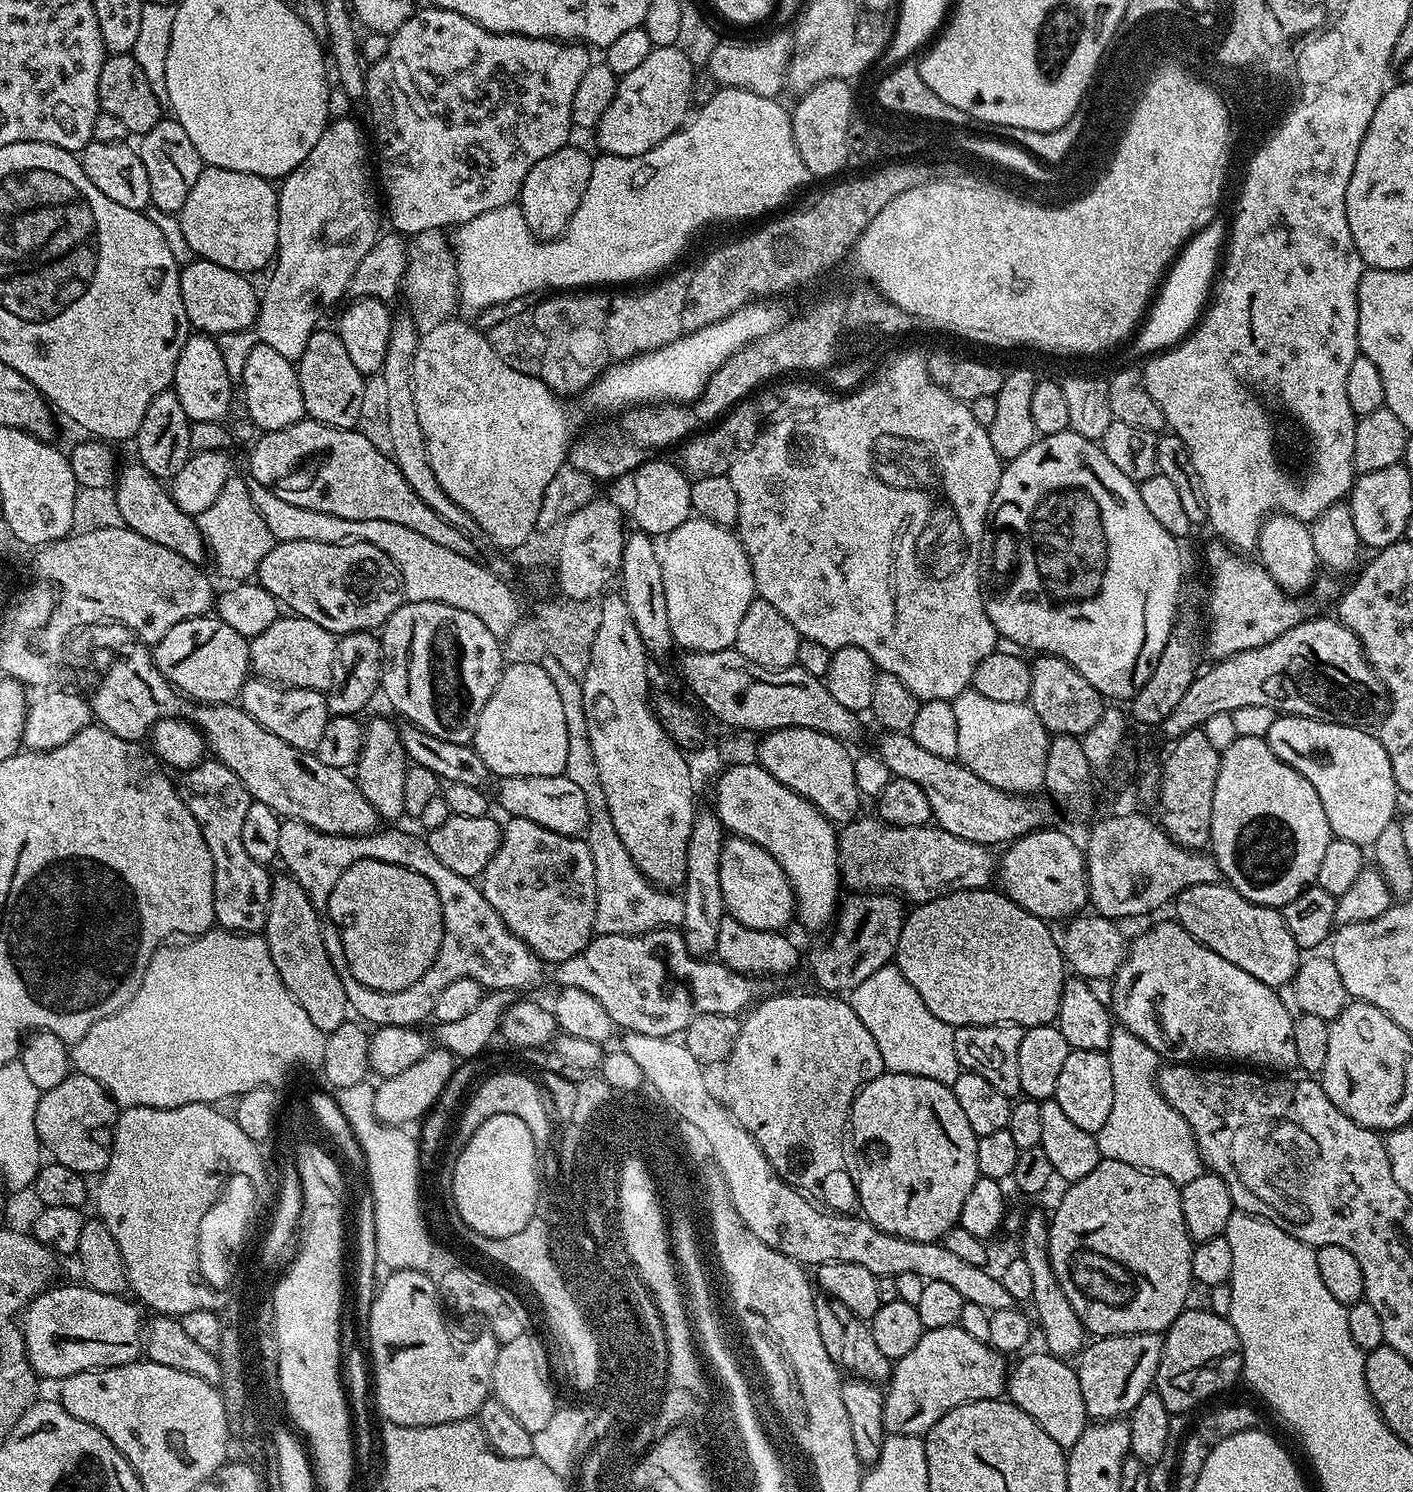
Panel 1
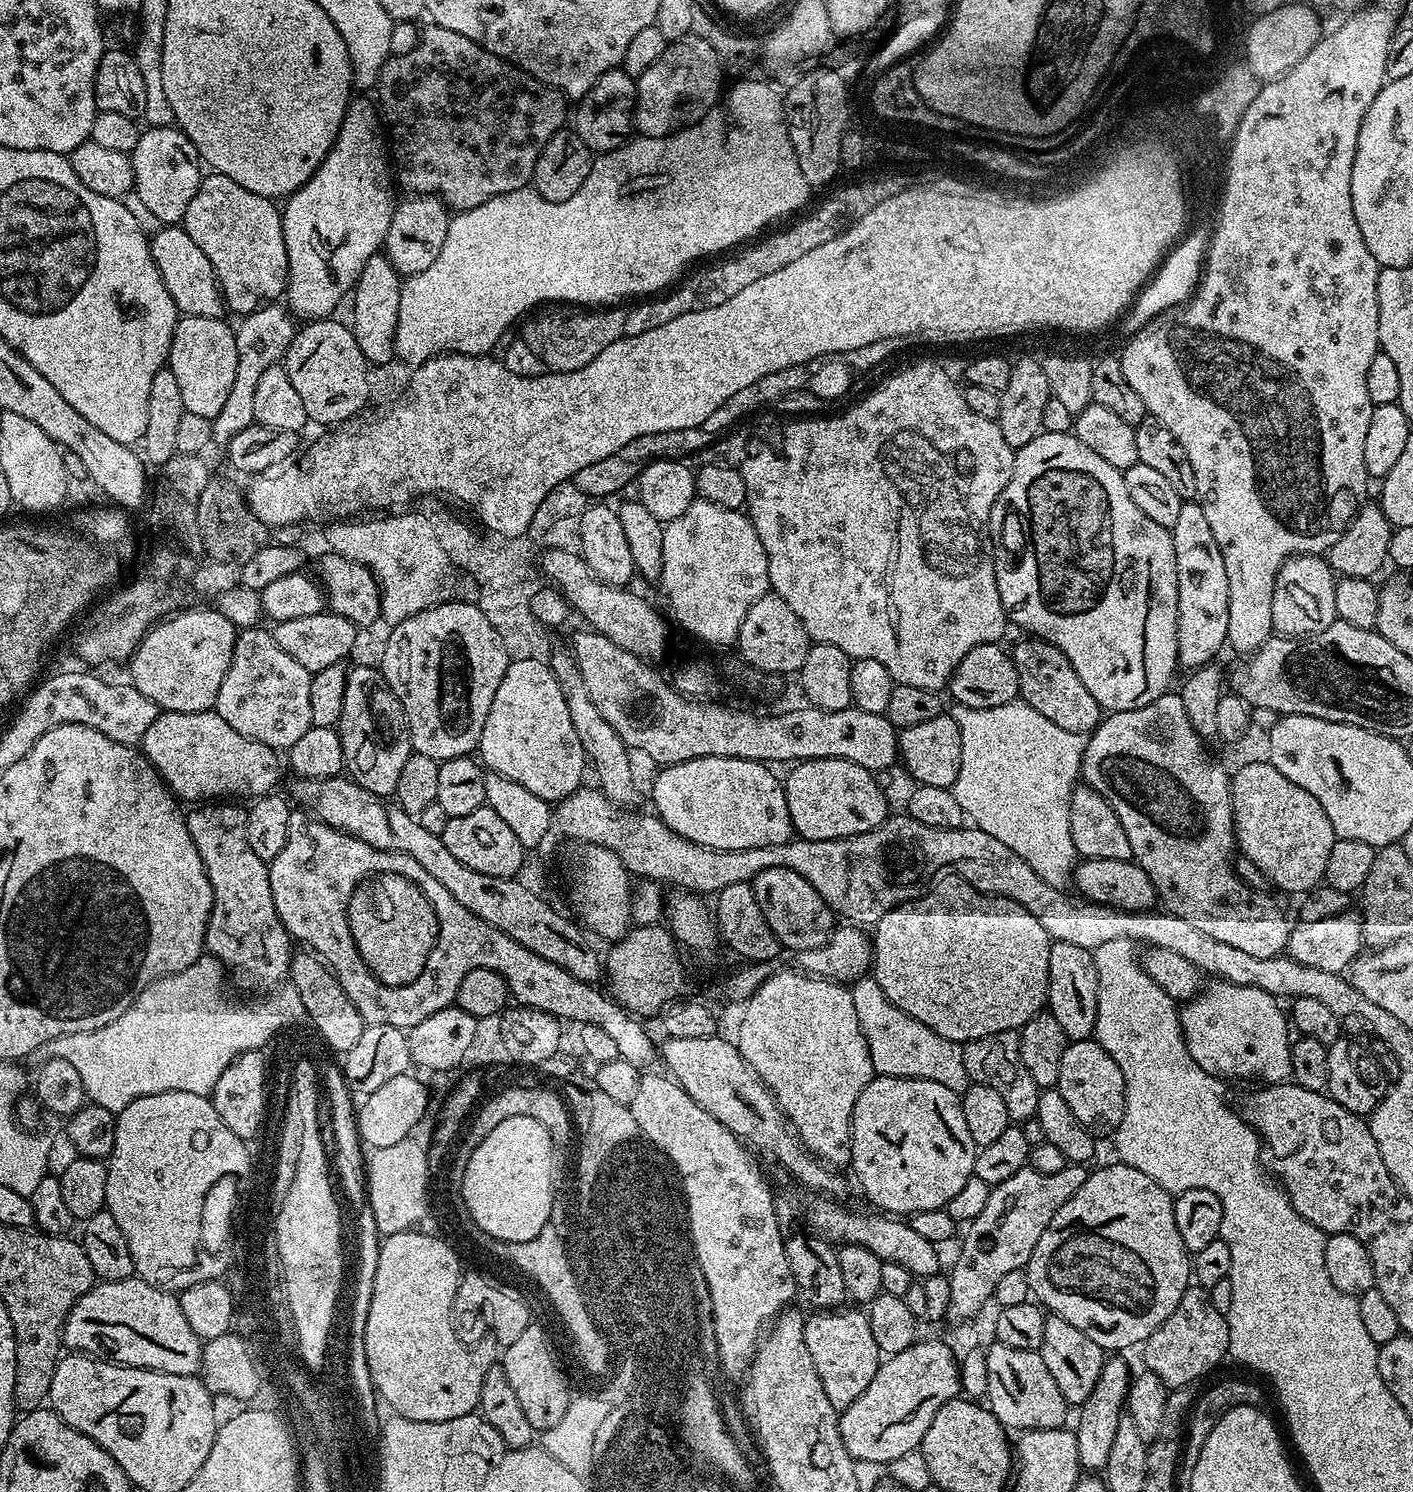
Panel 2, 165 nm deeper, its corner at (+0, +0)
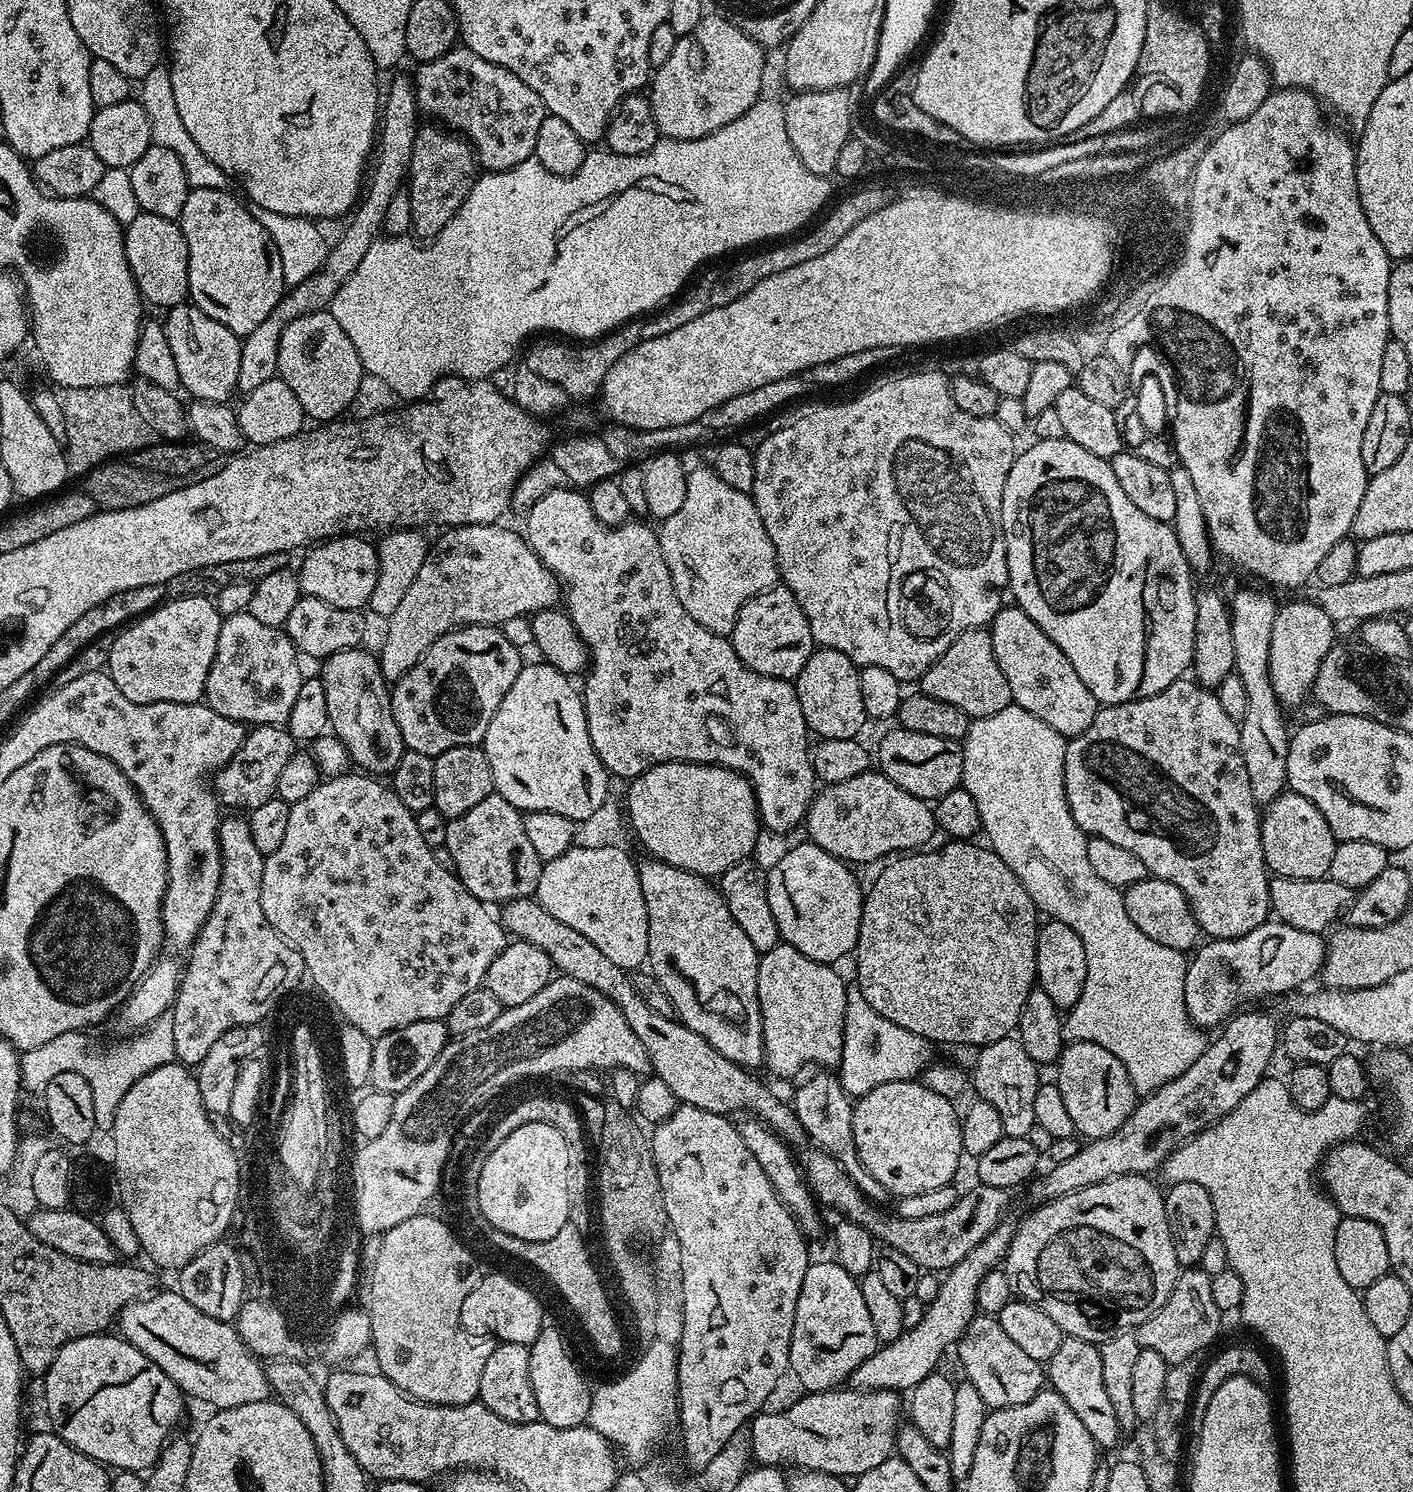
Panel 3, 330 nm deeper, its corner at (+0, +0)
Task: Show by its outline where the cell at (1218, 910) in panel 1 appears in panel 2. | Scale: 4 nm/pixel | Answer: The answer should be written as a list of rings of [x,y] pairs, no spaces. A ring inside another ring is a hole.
[[[1169,690],[1163,692],[1154,702],[1142,706],[1138,710],[1122,710],[1121,712],[1107,713],[1101,719],[1100,724],[1088,736],[1088,745],[1084,751],[1084,763],[1082,765],[1082,780],[1087,787],[1093,788],[1118,814],[1118,822],[1122,822],[1122,830],[1126,830],[1126,838],[1130,838],[1130,850],[1132,860],[1146,870],[1146,874],[1154,882],[1156,895],[1159,903],[1167,911],[1172,912],[1178,918],[1186,918],[1186,922],[1191,922],[1196,929],[1202,930],[1205,934],[1210,934],[1213,938],[1227,942],[1229,946],[1235,946],[1237,950],[1243,950],[1253,958],[1274,958],[1281,955],[1288,947],[1288,933],[1290,923],[1284,917],[1284,912],[1267,896],[1267,891],[1256,891],[1243,883],[1236,875],[1232,867],[1234,857],[1237,855],[1236,846],[1236,823],[1232,813],[1232,776],[1220,764],[1215,764],[1210,757],[1204,753],[1205,741],[1194,730],[1190,718],[1186,714],[1186,706],[1182,706],[1182,698],[1179,691]]]

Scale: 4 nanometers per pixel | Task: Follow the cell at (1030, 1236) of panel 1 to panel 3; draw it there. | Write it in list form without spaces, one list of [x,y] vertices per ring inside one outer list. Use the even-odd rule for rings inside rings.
[[[1065,1336],[1062,1346],[1058,1346],[1058,1350],[1054,1350],[1052,1357],[1046,1361],[1046,1380],[1051,1391],[1058,1393],[1066,1406],[1078,1414],[1090,1438],[1094,1438],[1097,1449],[1112,1448],[1119,1442],[1122,1429],[1114,1414],[1114,1405],[1102,1386],[1102,1358],[1097,1345],[1082,1338]]]

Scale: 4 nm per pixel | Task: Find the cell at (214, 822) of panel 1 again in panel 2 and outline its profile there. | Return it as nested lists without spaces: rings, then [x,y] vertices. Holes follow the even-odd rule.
[[[204,802],[191,813],[187,813],[190,838],[194,838],[194,846],[198,846],[198,854],[202,858],[202,866],[210,878],[212,887],[212,913],[206,926],[204,947],[207,955],[215,956],[225,969],[241,972],[245,980],[260,990],[272,990],[288,980],[288,967],[294,951],[293,941],[288,935],[286,926],[282,926],[282,918],[278,918],[278,910],[274,910],[274,894],[270,894],[270,874],[268,864],[254,850],[250,850],[250,842],[246,838],[246,822],[248,813],[236,802]]]

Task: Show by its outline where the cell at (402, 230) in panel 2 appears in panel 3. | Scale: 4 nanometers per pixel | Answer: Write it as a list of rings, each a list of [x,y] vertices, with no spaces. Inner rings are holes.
[[[443,126],[432,127],[436,128],[421,127],[417,131],[406,181],[412,215],[411,231],[423,238],[436,236],[444,229],[458,206],[466,202],[466,194],[470,194],[478,175],[476,152],[463,135]]]

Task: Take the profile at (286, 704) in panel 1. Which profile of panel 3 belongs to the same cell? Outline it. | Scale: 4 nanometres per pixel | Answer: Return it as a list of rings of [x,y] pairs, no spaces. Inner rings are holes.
[[[251,611],[236,612],[233,616],[221,619],[218,634],[218,650],[214,650],[214,662],[206,678],[203,699],[218,714],[231,720],[237,720],[245,726],[261,724],[287,725],[290,710],[298,699],[298,690],[302,690],[305,673],[300,673],[300,660],[296,647],[292,644],[283,628],[265,626],[252,616]]]

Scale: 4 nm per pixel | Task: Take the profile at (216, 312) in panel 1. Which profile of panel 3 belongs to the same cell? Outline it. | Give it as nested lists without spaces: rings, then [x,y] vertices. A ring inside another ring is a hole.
[[[141,212],[138,218],[134,218],[134,222],[130,222],[124,228],[124,249],[126,250],[126,262],[130,266],[134,282],[138,286],[141,297],[149,305],[151,305],[150,303],[157,304],[161,310],[167,310],[185,303],[189,299],[188,247],[177,221],[158,218],[158,214]]]

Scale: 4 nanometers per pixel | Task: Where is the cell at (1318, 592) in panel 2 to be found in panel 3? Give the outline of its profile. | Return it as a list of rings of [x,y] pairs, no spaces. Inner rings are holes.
[[[1301,602],[1277,607],[1274,630],[1270,630],[1270,678],[1274,682],[1274,694],[1285,709],[1298,707],[1310,696],[1320,673],[1322,658],[1326,658],[1337,639],[1336,631],[1337,625],[1330,614],[1316,604]]]

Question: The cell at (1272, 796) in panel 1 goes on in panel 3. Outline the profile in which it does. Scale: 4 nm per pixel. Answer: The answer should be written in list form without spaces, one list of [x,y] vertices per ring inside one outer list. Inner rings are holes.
[[[1291,790],[1281,792],[1279,798],[1263,809],[1260,833],[1269,873],[1294,879],[1327,877],[1338,841],[1314,802]]]

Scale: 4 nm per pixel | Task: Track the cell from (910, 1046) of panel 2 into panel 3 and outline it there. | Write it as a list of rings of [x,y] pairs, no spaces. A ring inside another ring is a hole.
[[[855,982],[849,983],[847,990],[844,1049],[838,1077],[848,1095],[859,1098],[870,1094],[874,1086],[919,1077],[933,1059],[930,1041],[918,1034],[910,1034],[910,1030],[902,1030],[902,1026],[894,1026],[890,1018],[882,1018],[882,1014],[878,1014],[878,1010],[866,1002]]]

